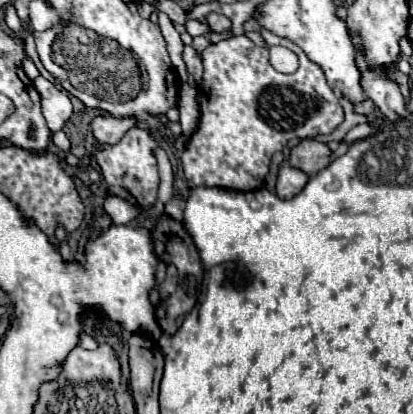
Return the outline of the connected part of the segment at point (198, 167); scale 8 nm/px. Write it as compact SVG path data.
M262 30L268 46L286 46L290 48L298 60L300 68L294 74L280 74L270 66L268 48L258 48L246 36L234 36L230 40L222 40L218 44L208 46L202 52L204 58L204 76L200 88L200 122L196 132L190 136L184 154L180 156L184 174L194 186L210 186L210 188L230 188L230 190L256 190L262 188L264 178L268 174L270 158L274 152L282 150L284 144L292 138L306 138L318 134L330 134L344 120L344 110L338 102L338 96L332 92L322 68L314 64L306 54L302 54L300 46L294 42L280 38L268 30Z

